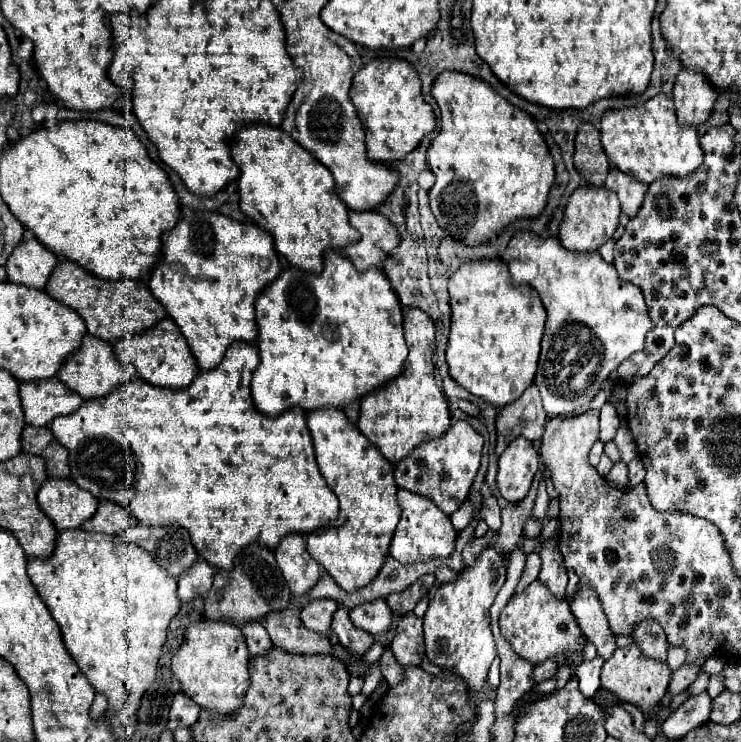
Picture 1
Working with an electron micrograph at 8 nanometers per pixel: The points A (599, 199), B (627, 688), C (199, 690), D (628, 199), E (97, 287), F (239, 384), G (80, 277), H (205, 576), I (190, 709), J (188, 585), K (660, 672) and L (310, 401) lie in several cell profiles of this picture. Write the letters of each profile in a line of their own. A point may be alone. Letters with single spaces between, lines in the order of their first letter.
A
B K
C
D
E G
F
H J
I
L

